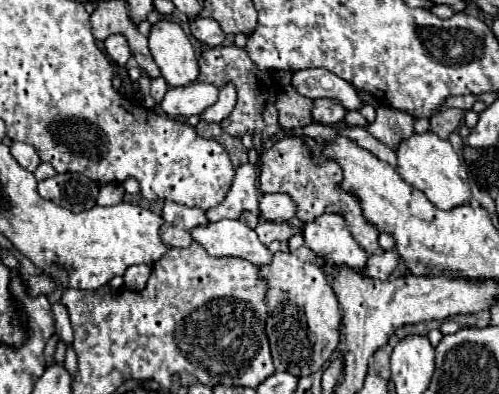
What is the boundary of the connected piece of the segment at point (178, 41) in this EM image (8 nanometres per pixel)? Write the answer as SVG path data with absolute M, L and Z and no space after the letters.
M161 20L149 34L149 48L161 76L171 88L189 86L199 76L195 50L179 24Z

